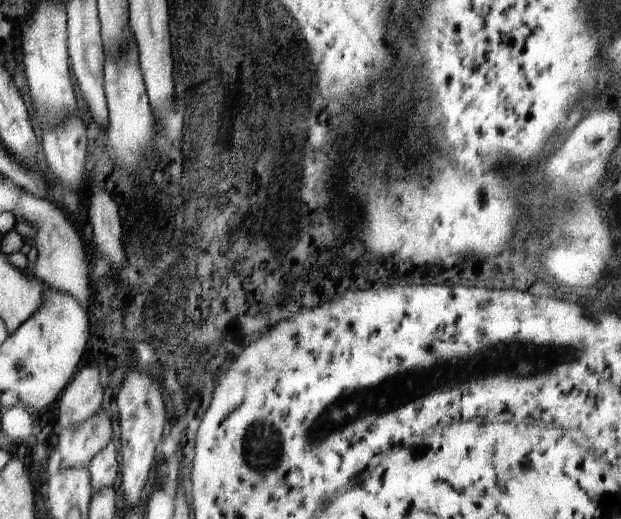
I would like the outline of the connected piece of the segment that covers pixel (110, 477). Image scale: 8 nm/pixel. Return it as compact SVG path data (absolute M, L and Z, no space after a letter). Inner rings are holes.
M113 441L102 447L102 450L91 458L87 469L90 473L91 488L94 493L101 491L101 488L113 486L114 480L118 476L118 460Z

